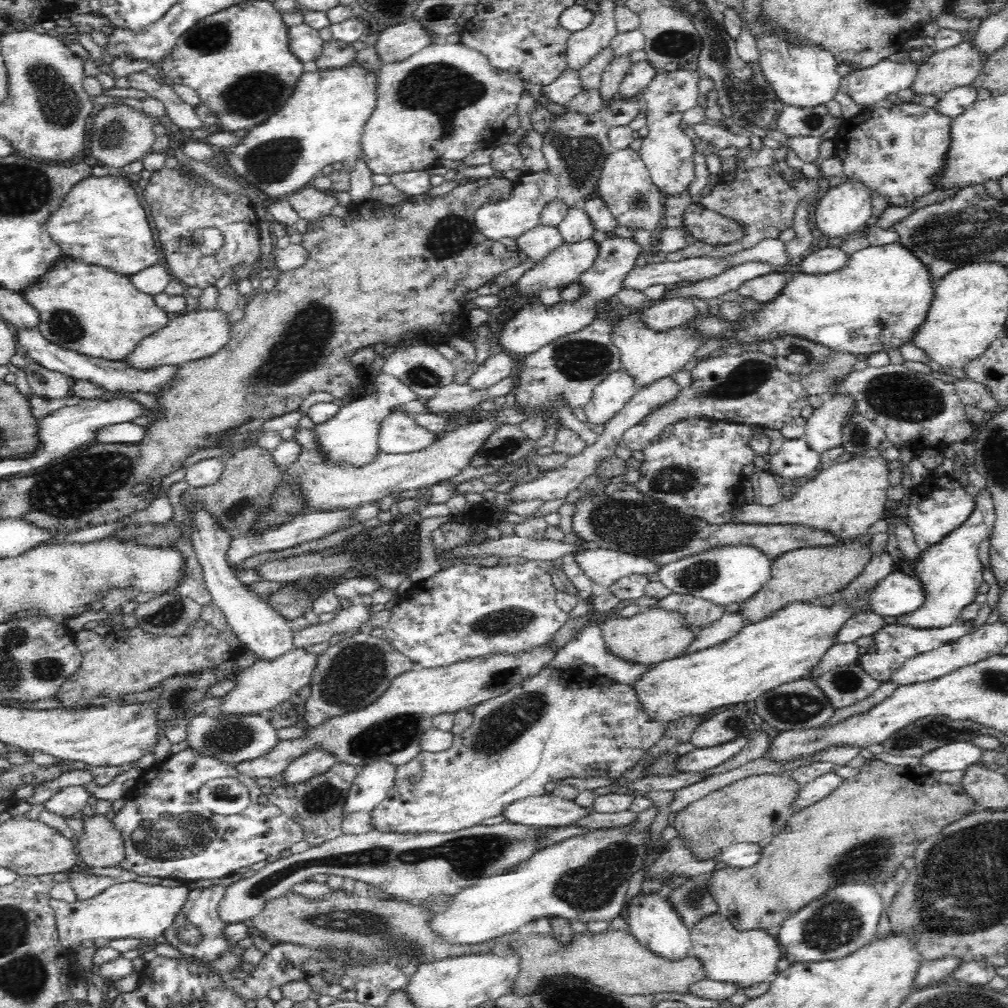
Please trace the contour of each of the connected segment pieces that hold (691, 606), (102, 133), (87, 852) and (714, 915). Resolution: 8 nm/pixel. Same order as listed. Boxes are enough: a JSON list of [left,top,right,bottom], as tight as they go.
[[659,592,725,628],[90,105,155,168],[76,814,126,868],[689,910,782,988]]

